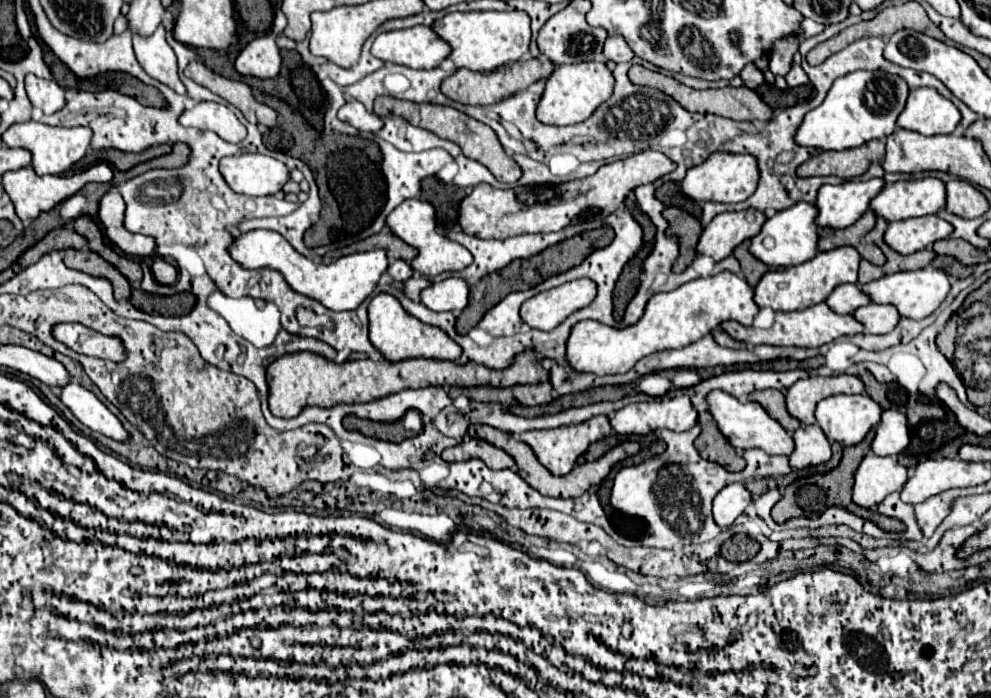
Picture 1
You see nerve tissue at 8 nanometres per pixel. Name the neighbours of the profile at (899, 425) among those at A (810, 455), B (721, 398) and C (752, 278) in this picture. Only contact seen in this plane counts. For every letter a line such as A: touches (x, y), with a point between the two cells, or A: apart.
A: apart
B: apart
C: apart

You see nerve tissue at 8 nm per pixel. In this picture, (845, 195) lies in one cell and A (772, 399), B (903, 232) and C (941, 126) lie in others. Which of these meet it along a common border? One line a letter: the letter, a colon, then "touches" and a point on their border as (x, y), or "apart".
A: apart
B: apart
C: apart

